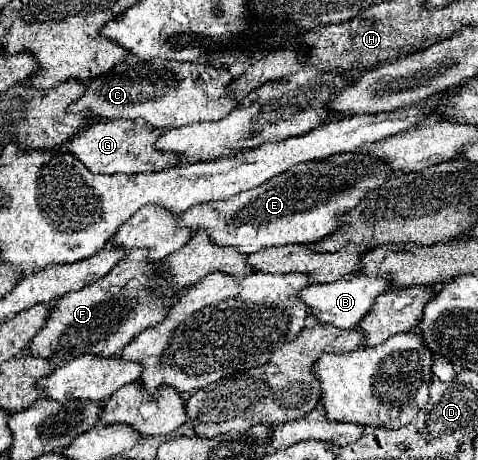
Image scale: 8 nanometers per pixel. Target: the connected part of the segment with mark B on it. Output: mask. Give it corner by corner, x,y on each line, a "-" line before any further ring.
354,273
352,277
324,283
324,285
308,285
306,289
300,291
300,299
312,307
314,317
320,323
330,323
338,329
354,329
360,325
362,317
368,315
368,309
372,309
376,297
380,293
386,293
392,289
392,281
388,277
366,277
364,273

